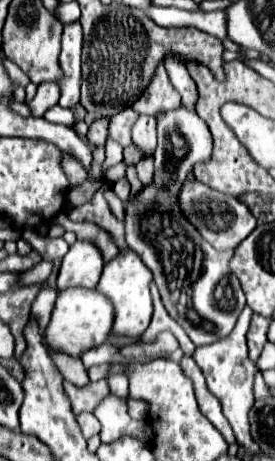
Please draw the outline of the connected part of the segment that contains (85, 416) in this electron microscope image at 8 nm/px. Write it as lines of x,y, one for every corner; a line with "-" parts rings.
83,412
83,414
79,414
79,416
77,416
77,422
79,422
81,432
83,432
85,438
91,438
91,436
99,434
99,430
101,430
99,420
97,420
91,412

